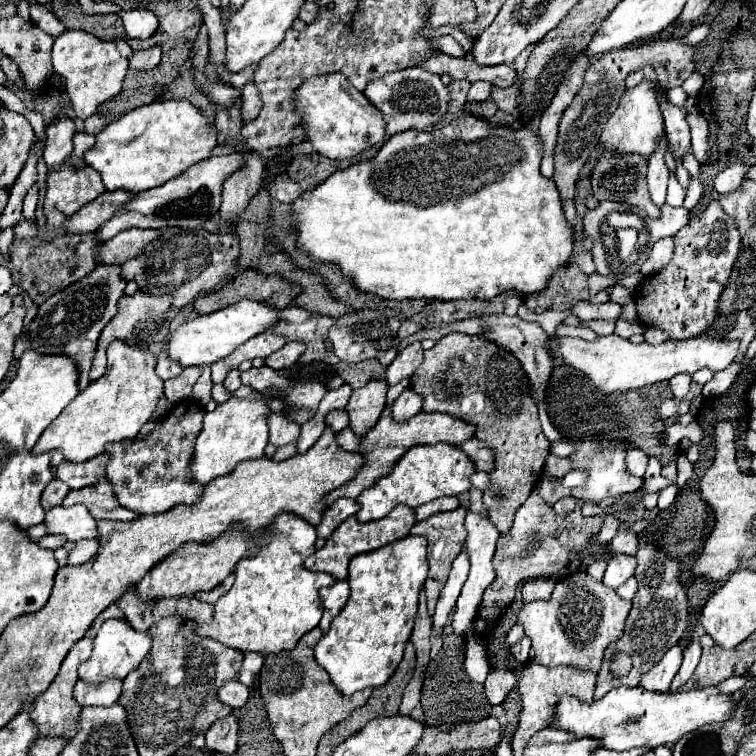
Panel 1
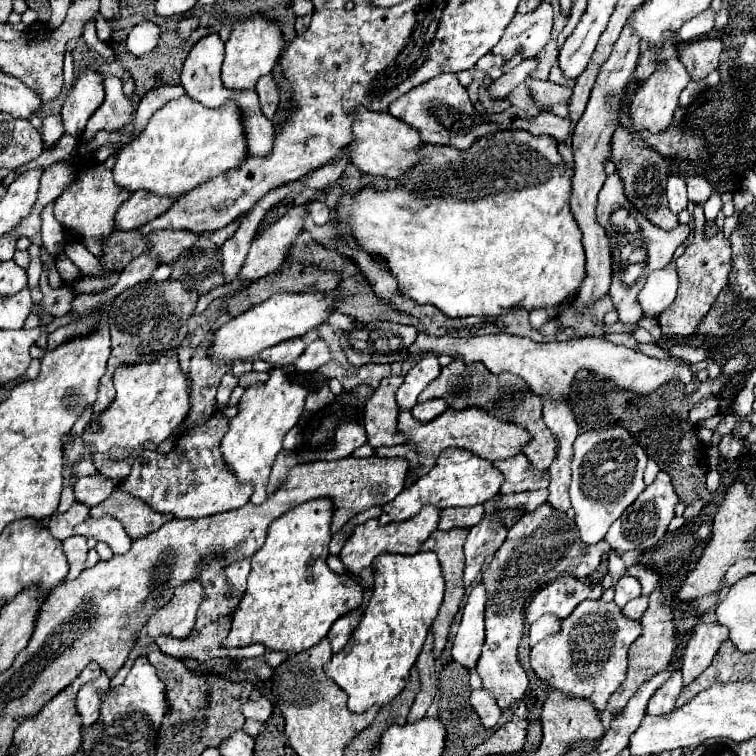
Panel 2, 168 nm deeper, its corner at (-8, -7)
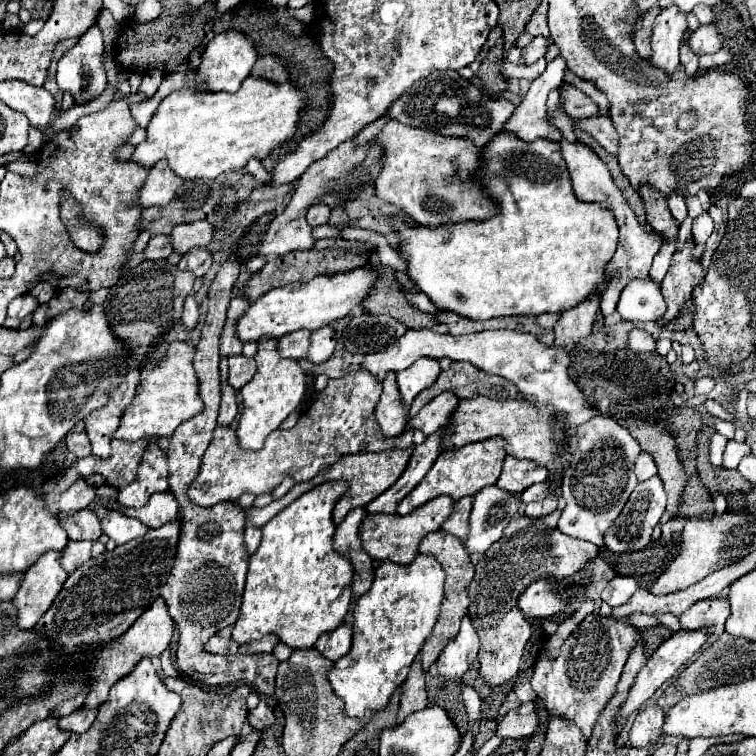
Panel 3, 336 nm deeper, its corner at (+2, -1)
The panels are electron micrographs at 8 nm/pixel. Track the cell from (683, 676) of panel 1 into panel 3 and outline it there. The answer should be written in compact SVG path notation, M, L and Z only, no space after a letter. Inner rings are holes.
M715 598L705 602L695 602L687 612L679 616L681 630L709 630L709 640L715 640L725 632L725 620L729 616L727 598Z

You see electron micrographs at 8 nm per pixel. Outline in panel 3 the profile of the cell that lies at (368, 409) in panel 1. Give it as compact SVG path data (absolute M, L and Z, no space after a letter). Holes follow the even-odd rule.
M389 372L383 380L383 394L373 410L373 416L385 438L395 438L405 430L407 418L401 410L401 396L397 394L397 382L393 372Z

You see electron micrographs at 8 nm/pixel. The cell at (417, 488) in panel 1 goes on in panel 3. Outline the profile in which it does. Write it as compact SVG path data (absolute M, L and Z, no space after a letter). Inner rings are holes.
M489 438L473 444L465 444L459 448L451 448L447 452L441 452L441 456L433 462L429 474L411 490L399 504L397 504L397 514L405 516L417 506L425 504L427 500L433 500L437 496L451 496L453 500L459 500L463 496L475 496L479 490L485 486L491 486L497 482L503 460L505 460L505 442L501 438Z

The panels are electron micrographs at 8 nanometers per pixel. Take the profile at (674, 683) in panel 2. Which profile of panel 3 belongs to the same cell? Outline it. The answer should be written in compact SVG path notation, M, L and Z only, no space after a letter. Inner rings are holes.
M649 702L637 716L629 732L631 746L651 746L661 736L661 722L663 722L663 710Z

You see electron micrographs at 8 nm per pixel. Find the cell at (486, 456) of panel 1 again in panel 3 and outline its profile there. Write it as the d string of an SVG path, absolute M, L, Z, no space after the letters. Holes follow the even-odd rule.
M507 456L497 486L501 490L509 490L509 492L517 494L533 484L545 482L547 474L549 474L549 470L543 466L537 466L533 460L517 460L517 458Z

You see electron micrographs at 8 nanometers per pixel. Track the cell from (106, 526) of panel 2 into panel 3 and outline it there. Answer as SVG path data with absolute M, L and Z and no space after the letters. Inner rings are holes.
M111 510L101 518L101 530L103 530L103 534L109 536L109 540L113 540L117 546L121 546L133 538L143 536L149 528L143 526L139 520L133 520L129 516L123 516L121 512Z

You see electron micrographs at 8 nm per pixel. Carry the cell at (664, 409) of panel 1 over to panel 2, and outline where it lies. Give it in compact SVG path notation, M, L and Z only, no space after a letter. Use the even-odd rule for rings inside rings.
M712 396L703 400L689 411L689 421L692 424L706 420L719 414L719 403L716 397Z

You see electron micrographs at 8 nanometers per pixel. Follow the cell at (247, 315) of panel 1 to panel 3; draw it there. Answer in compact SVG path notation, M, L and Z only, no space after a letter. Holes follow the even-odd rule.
M357 268L337 276L315 276L309 282L293 282L273 288L253 302L237 320L235 332L241 342L259 342L261 338L281 338L295 330L317 330L349 314L351 308L363 302L377 274L369 268Z

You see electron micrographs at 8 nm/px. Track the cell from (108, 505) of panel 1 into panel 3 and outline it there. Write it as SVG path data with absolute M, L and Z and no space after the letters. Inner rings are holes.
M171 492L151 494L147 504L141 506L141 508L125 508L125 506L119 506L117 500L109 500L107 506L111 510L117 510L117 512L125 514L125 516L141 520L149 528L157 528L157 526L161 526L169 520L175 520L177 512L179 512L179 504L177 504L177 500Z

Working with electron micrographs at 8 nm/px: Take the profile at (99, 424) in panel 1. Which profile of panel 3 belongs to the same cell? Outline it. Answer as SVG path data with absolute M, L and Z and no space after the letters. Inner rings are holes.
M171 342L165 356L159 360L157 366L153 366L145 378L139 382L135 390L133 402L123 410L121 414L121 424L113 432L113 438L121 440L143 440L143 438L159 438L167 436L171 438L175 428L193 418L203 410L203 402L199 398L199 386L195 380L195 370L193 370L193 352L195 348L185 344L185 342Z

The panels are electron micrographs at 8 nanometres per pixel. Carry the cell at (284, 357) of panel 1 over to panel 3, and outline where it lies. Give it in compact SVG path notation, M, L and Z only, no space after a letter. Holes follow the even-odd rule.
M323 326L321 330L311 332L311 344L307 352L307 360L313 364L325 362L335 350L335 334L331 326Z

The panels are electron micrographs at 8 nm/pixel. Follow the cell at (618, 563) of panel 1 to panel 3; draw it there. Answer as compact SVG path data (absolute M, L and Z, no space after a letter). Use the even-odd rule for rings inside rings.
M615 576L611 582L607 582L605 590L601 592L601 598L603 598L603 602L607 602L609 606L615 608L615 606L627 602L637 588L639 588L639 584L633 576Z

